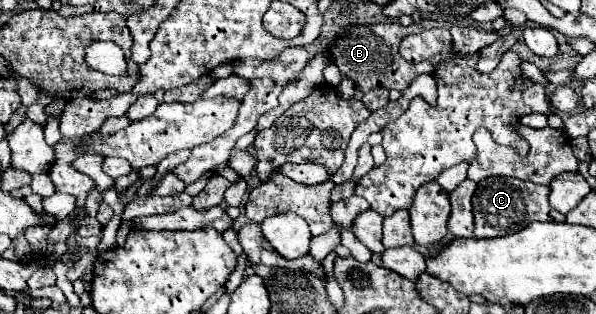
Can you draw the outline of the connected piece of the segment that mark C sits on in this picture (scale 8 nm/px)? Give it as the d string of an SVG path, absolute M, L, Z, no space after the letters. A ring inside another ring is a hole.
M491 177L477 183L473 195L473 215L475 215L475 237L489 239L511 235L521 231L531 221L549 221L549 187L535 185L531 181L521 181L515 177Z

